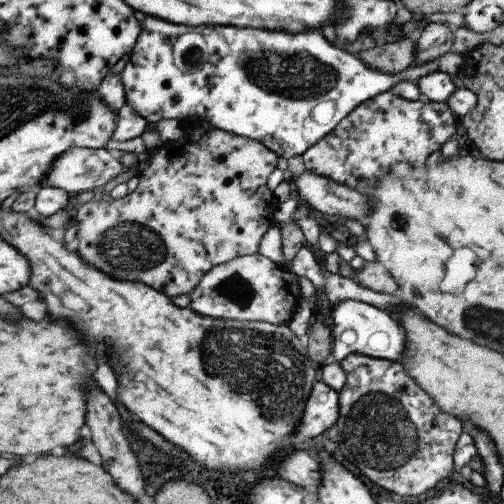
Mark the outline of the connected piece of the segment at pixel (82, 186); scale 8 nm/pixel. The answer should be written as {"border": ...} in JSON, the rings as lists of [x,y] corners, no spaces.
{"border":[[[74,147],[68,150],[65,154],[58,156],[54,159],[53,167],[45,172],[40,186],[56,187],[65,190],[70,194],[80,194],[88,192],[98,187],[104,187],[112,178],[124,172],[124,166],[119,160],[116,160],[110,151],[99,148],[89,149],[84,147]]]}

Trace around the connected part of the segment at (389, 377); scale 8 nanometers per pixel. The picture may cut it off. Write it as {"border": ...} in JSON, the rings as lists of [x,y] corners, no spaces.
{"border":[[[348,353],[338,363],[347,376],[344,388],[339,392],[339,417],[335,422],[340,435],[338,448],[344,458],[380,488],[410,498],[432,490],[440,480],[451,476],[454,472],[453,454],[462,432],[462,422],[440,412],[434,400],[418,388],[418,384],[404,372],[402,364],[396,361]]]}

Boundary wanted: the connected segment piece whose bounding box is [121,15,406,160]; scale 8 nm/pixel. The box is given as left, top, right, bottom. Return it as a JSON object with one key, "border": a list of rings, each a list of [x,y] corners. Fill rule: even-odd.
{"border":[[[145,15],[141,21],[140,26],[142,30],[138,35],[136,44],[132,49],[132,52],[126,58],[126,66],[121,72],[121,81],[125,88],[125,99],[142,118],[145,118],[149,123],[157,123],[162,119],[178,119],[183,122],[189,117],[196,117],[200,120],[204,120],[212,127],[216,127],[226,132],[234,133],[235,135],[250,137],[251,139],[262,142],[266,148],[269,148],[272,152],[275,152],[278,156],[286,158],[287,160],[292,157],[300,156],[304,154],[308,148],[314,146],[321,138],[324,138],[329,132],[332,132],[336,125],[346,118],[359,104],[366,102],[368,99],[373,99],[377,94],[391,90],[391,88],[398,82],[406,80],[404,72],[398,75],[391,75],[390,73],[383,73],[378,69],[370,68],[367,64],[364,64],[356,55],[352,56],[346,50],[342,49],[342,46],[337,46],[327,41],[322,32],[316,32],[316,29],[308,29],[308,32],[298,32],[298,34],[292,34],[292,32],[284,32],[284,30],[266,30],[266,28],[238,28],[238,26],[210,26],[210,25],[198,25],[191,27],[190,25],[178,25],[171,23],[153,16]],[[187,32],[195,32],[201,34],[208,44],[210,44],[210,52],[212,52],[212,58],[210,58],[210,66],[212,70],[204,70],[204,72],[198,72],[198,74],[184,74],[179,68],[176,68],[174,64],[174,58],[170,60],[170,42],[174,46],[174,42],[177,41],[179,36],[182,36]]]}

